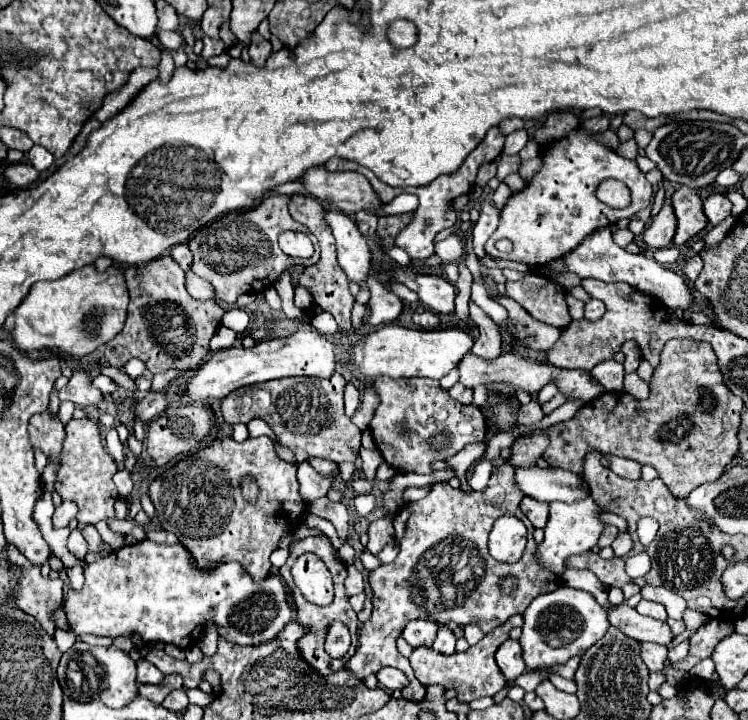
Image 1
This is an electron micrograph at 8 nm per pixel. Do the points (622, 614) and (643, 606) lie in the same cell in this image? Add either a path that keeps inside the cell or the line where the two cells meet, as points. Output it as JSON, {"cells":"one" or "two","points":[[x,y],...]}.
{"cells":"two","points":[[636,608],[636,611],[639,611],[642,615],[657,619],[658,621],[666,622]]}

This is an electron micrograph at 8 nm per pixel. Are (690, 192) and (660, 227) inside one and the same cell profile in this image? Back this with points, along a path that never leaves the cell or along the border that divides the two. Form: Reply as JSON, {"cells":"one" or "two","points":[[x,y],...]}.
{"cells":"two","points":[[669,202],[672,204],[672,207],[674,208],[675,218],[678,220],[678,226],[674,235],[673,245]]}

